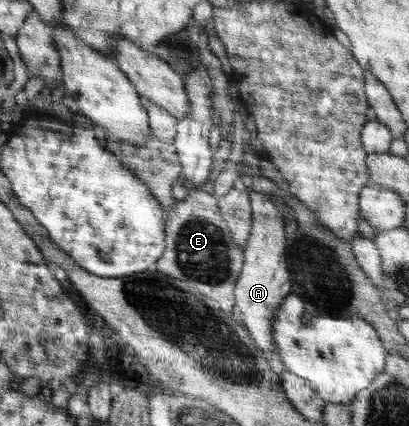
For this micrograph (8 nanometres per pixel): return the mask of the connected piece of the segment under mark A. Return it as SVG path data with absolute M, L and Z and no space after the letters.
M252 192L251 201L251 230L247 244L243 247L243 266L235 283L233 291L235 306L240 309L242 325L252 336L256 345L266 355L271 370L281 379L281 373L286 370L281 362L276 346L274 345L271 331L272 318L275 311L280 308L284 297L291 293L292 282L287 268L285 249L287 236L284 235L285 221L278 212L269 196L259 192Z

